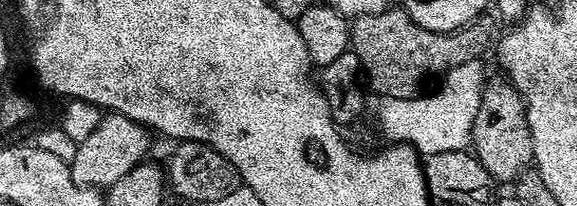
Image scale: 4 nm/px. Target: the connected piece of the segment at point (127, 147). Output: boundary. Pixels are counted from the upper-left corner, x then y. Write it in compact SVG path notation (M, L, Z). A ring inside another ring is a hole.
M108 113L103 117L105 119L88 136L85 134L77 142L77 152L70 162L74 181L78 181L78 185L83 187L110 188L114 185L114 181L126 177L130 169L145 162L147 156L144 154L148 151L149 128L125 115Z

